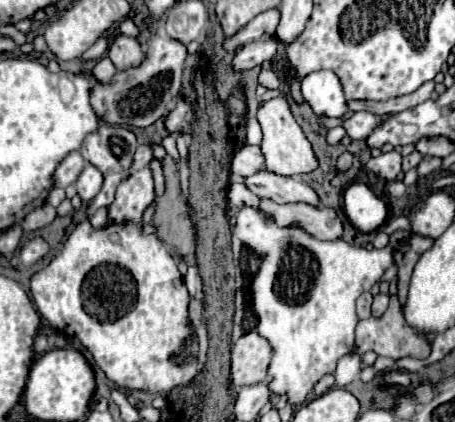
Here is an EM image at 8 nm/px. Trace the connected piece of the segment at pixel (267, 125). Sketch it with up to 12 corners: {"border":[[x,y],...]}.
{"border":[[285,96],[263,102],[257,122],[269,172],[293,176],[317,158]]}

